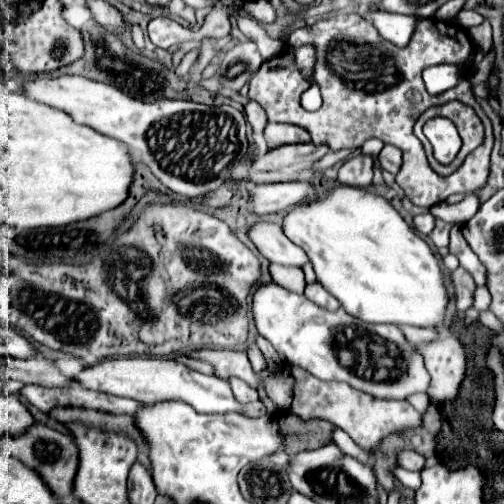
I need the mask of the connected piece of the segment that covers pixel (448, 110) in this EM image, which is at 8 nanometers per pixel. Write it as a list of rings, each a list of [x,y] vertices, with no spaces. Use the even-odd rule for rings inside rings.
[[[450,101],[448,105],[440,105],[440,107],[432,107],[432,109],[424,111],[424,113],[418,117],[416,125],[414,125],[414,135],[416,135],[416,137],[420,139],[420,143],[424,145],[424,151],[426,151],[426,155],[428,155],[428,159],[430,159],[430,167],[432,167],[438,175],[446,177],[446,175],[452,175],[452,173],[464,163],[464,159],[466,159],[468,153],[472,153],[478,145],[482,145],[482,141],[484,141],[484,125],[482,125],[482,121],[478,119],[478,115],[474,113],[472,107],[466,107],[466,105],[458,103],[458,101]],[[436,115],[448,117],[448,119],[456,125],[456,129],[458,129],[458,133],[460,133],[460,137],[462,137],[462,149],[460,149],[456,161],[454,161],[452,165],[448,165],[448,169],[444,169],[444,165],[440,165],[440,163],[432,157],[432,147],[430,147],[428,139],[424,137],[424,133],[422,133],[424,123],[426,123],[428,119],[436,117]]]

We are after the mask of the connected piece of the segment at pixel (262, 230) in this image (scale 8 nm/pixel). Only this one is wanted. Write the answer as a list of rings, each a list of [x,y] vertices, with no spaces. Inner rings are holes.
[[[258,221],[248,229],[250,241],[256,245],[256,249],[270,261],[270,263],[282,263],[282,265],[296,265],[302,267],[308,263],[308,257],[304,249],[294,245],[284,233],[282,227],[270,221]]]

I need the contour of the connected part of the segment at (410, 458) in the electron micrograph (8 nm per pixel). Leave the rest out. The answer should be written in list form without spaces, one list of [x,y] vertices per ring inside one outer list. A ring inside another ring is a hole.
[[[398,451],[396,453],[396,461],[400,467],[404,469],[410,469],[410,471],[420,471],[424,467],[424,457],[416,451]]]

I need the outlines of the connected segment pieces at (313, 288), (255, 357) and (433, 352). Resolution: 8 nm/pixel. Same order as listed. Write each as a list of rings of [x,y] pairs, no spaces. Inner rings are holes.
[[[314,281],[314,283],[308,283],[306,285],[306,289],[304,289],[304,295],[310,299],[310,301],[314,301],[316,305],[320,305],[320,307],[324,307],[324,309],[330,309],[330,311],[336,311],[338,307],[340,307],[340,303],[336,301],[336,297],[334,295],[330,295],[318,281]]]
[[[250,345],[246,352],[254,371],[258,373],[267,368],[266,360],[256,345]]]
[[[456,337],[434,339],[416,347],[416,351],[424,357],[424,365],[432,377],[432,387],[428,389],[430,401],[442,401],[442,389],[444,397],[456,397],[466,373],[466,353],[460,341]]]

